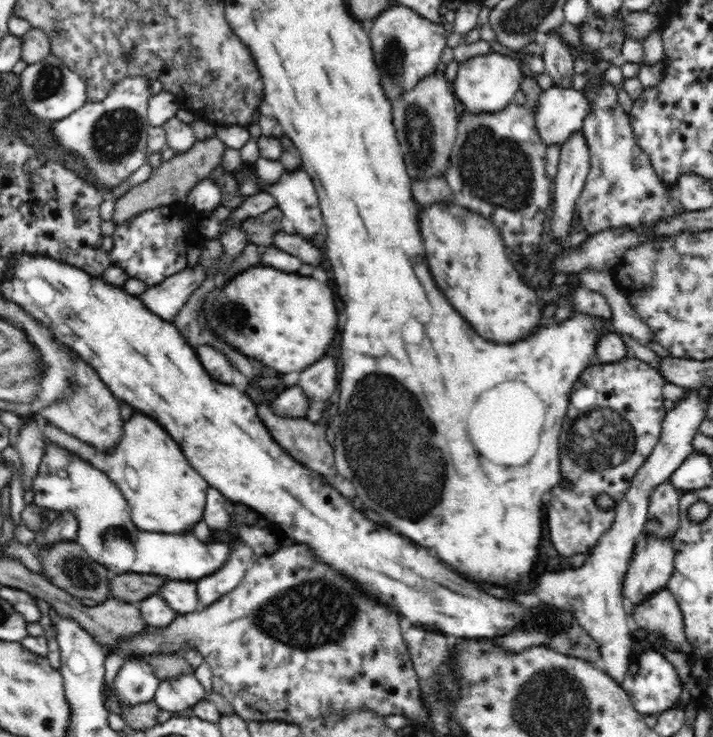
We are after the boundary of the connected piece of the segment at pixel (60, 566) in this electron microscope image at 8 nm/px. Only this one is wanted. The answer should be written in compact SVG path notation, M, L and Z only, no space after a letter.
M62 540L52 546L43 546L40 543L35 548L35 555L40 561L44 576L48 581L58 588L64 589L74 598L92 598L92 600L102 603L102 600L106 600L106 596L110 596L110 580L117 574L92 559L82 545L75 540Z

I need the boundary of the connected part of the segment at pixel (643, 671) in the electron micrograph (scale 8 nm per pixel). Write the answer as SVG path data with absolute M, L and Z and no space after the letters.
M649 649L644 651L636 662L629 664L628 672L620 684L628 693L632 706L644 716L658 715L672 705L680 702L682 687L674 665L662 653Z

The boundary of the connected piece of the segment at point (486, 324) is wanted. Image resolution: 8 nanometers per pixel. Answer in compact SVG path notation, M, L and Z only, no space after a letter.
M456 202L430 203L419 208L419 231L426 260L435 283L447 301L472 325L476 333L495 344L514 344L540 328L541 308L537 294L522 280L504 246L504 239L492 221Z

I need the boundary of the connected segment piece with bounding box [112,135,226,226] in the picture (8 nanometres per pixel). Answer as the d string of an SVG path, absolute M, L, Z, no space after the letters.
M213 135L211 138L192 145L186 152L175 154L170 160L164 161L152 170L150 177L130 188L119 199L115 199L112 221L116 226L128 222L133 216L146 209L156 209L162 204L172 204L181 200L184 202L188 193L198 182L208 178L212 170L222 164L222 156L226 152L226 143Z

